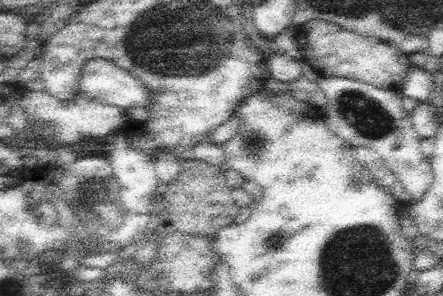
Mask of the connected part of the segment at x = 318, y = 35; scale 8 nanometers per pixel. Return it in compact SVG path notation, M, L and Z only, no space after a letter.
M314 19L302 24L297 36L303 43L301 51L306 61L320 77L357 79L385 90L402 91L413 64L409 54L393 42L375 37L365 37L324 19Z

